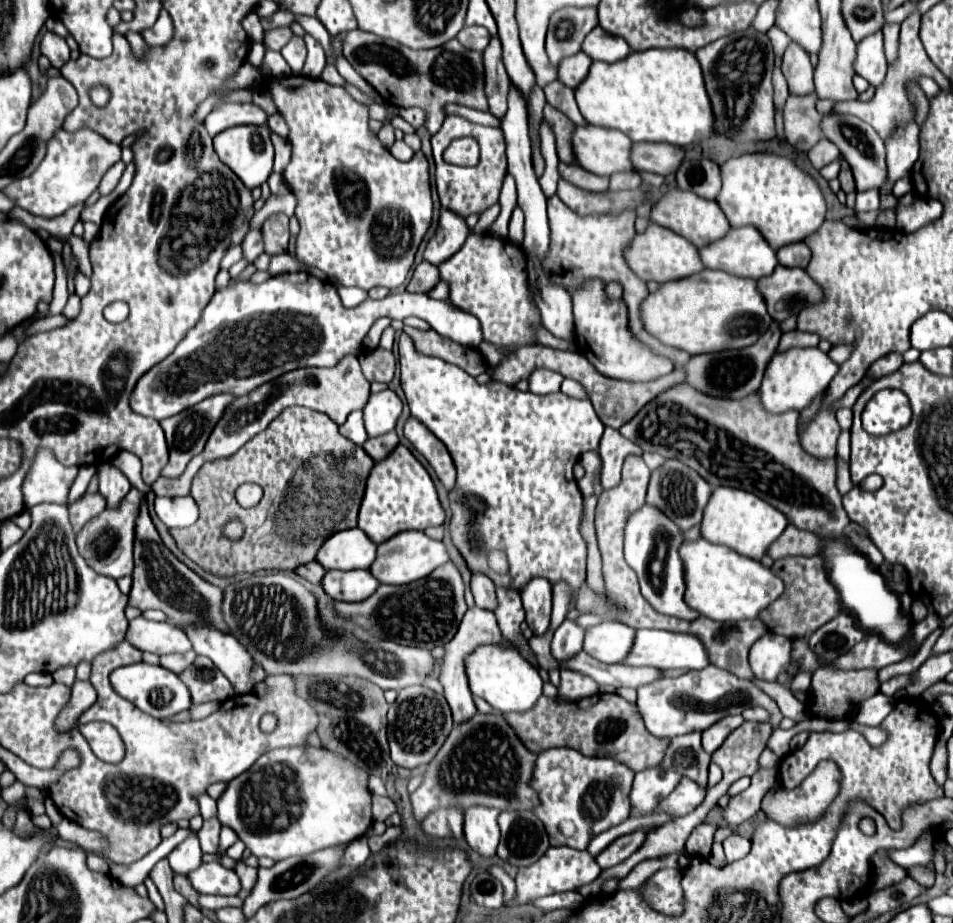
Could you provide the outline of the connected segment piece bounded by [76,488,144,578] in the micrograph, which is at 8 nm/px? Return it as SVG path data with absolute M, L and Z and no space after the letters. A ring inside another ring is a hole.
M132 488L122 498L122 504L118 504L118 508L106 508L98 516L94 516L94 520L88 520L88 524L84 524L84 528L82 528L82 532L78 532L78 536L76 536L78 550L96 572L112 576L112 578L122 578L122 576L132 574L132 568L134 568L132 544L134 544L134 526L136 526L134 522L138 516L142 496L144 494L140 490ZM108 520L114 520L114 528L110 526Z

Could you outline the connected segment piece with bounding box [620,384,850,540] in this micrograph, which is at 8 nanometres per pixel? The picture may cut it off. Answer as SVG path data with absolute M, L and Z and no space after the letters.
M678 384L642 408L630 422L620 428L620 434L638 444L646 452L658 452L664 458L678 458L694 468L710 486L726 486L748 490L770 506L778 508L798 530L814 532L822 538L842 538L844 528L850 524L846 510L842 508L840 492L836 488L836 462L810 456L798 440L798 412L784 412L782 416L770 416L758 400L758 392L742 400L718 400L706 396L688 384Z

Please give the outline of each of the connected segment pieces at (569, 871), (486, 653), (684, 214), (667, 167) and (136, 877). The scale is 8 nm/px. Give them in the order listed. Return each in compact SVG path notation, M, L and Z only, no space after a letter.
M568 846L548 848L546 854L540 860L536 860L534 864L530 864L526 868L518 868L516 898L512 902L508 902L506 906L526 906L526 904L532 904L540 896L576 890L584 884L594 882L600 876L600 872L602 872L600 866L596 864L596 860L592 858L592 854L588 850L574 850L574 848L568 848Z
M482 644L474 654L466 656L466 678L470 692L484 698L498 712L524 712L530 710L542 696L542 678L538 670L522 660L520 652L512 648L498 648L498 644Z
M680 188L668 190L662 198L658 198L652 204L650 218L652 218L652 222L666 226L666 228L674 230L676 234L684 236L696 248L702 248L702 246L722 238L730 230L730 224L728 224L724 212L720 210L720 206L714 200L702 200L700 196L694 196L694 192L682 192Z
M634 144L630 152L630 160L634 160L636 170L654 172L654 174L670 174L676 172L684 158L684 150L672 144Z
M180 828L172 838L162 840L162 844L160 844L158 848L154 848L152 852L148 852L142 860L132 862L132 864L110 864L110 874L112 874L116 880L120 878L120 882L122 882L124 886L136 886L136 884L144 882L144 880L148 878L150 870L154 868L154 864L156 864L158 860L166 858L166 854L168 854L172 848L176 848L182 840L186 840L186 836L190 836L190 832Z

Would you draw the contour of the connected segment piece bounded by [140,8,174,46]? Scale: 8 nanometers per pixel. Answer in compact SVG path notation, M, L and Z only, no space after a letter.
M162 8L160 16L158 16L158 20L156 20L156 26L150 28L150 30L146 30L146 32L140 32L140 36L142 36L144 42L150 44L150 46L162 46L162 44L166 44L166 42L172 38L172 32L174 32L174 28L172 28L172 18L170 18L170 14Z

